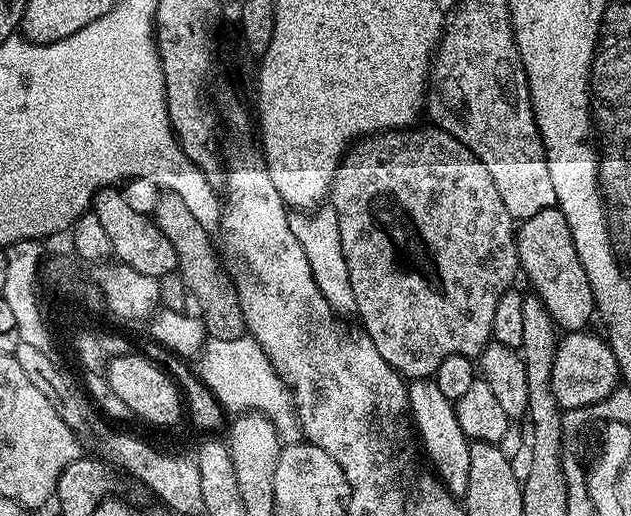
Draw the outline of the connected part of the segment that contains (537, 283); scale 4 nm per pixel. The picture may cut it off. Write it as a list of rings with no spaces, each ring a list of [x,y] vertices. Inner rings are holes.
[[[557,206],[536,216],[521,219],[516,230],[518,239],[518,265],[521,273],[526,274],[533,293],[542,301],[544,308],[554,317],[563,331],[586,330],[589,322],[596,318],[592,284],[588,284],[588,272],[576,256],[576,244],[572,240],[572,228],[564,220],[564,212]]]

